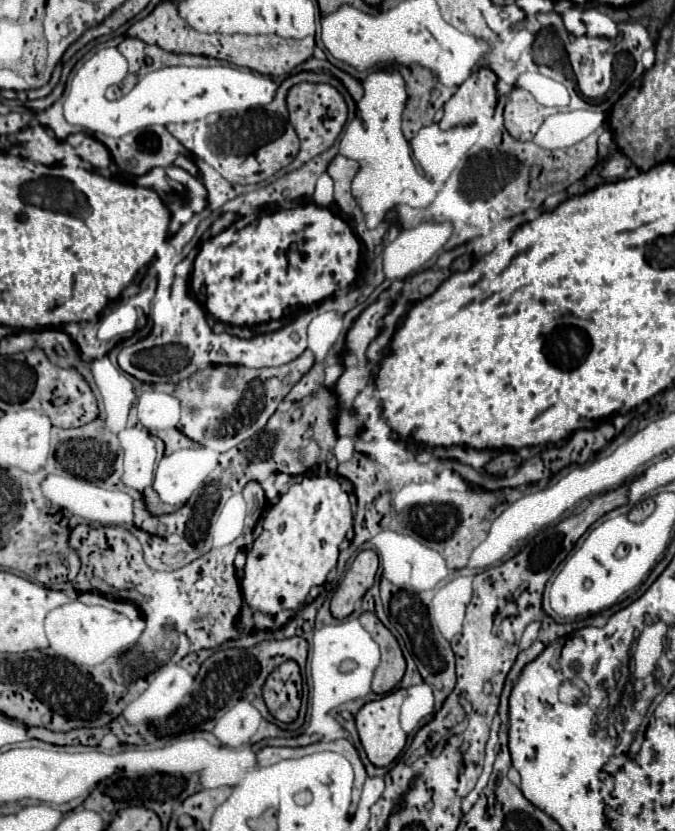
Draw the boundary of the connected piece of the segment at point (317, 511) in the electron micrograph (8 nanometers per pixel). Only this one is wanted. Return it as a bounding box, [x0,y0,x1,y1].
[243,477,351,617]

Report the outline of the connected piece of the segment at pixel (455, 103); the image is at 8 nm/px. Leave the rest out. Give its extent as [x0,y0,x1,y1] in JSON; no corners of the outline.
[437,69,497,129]

